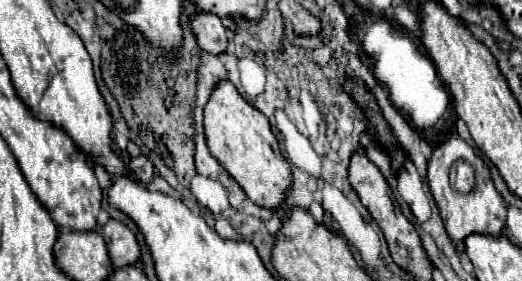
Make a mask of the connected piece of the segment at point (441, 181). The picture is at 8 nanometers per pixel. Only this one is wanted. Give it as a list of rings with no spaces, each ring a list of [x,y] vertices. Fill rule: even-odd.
[[[456,133],[448,135],[446,141],[434,149],[432,159],[428,163],[428,183],[430,183],[430,191],[434,195],[434,201],[440,209],[440,215],[444,219],[446,231],[452,239],[452,243],[456,245],[458,251],[464,251],[464,239],[466,235],[472,233],[482,233],[482,235],[502,235],[504,227],[506,227],[506,203],[502,201],[500,193],[494,189],[494,183],[490,179],[490,171],[484,165],[484,161],[474,153],[474,149]],[[456,161],[468,161],[474,171],[476,171],[476,185],[470,193],[460,193],[456,189],[450,187],[448,181],[448,173],[450,173],[450,165]]]

